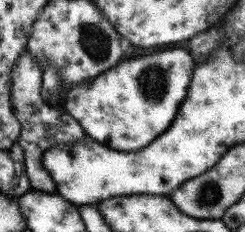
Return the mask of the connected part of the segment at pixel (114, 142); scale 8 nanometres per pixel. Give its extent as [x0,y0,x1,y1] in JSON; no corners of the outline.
[62,50,194,153]

